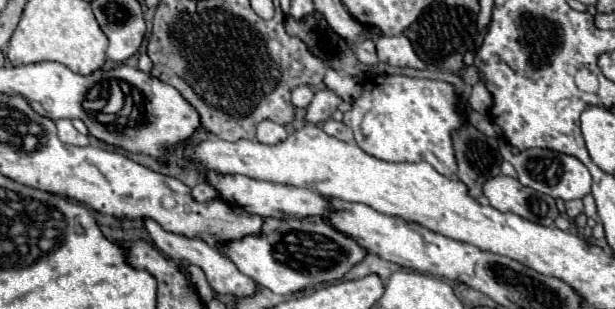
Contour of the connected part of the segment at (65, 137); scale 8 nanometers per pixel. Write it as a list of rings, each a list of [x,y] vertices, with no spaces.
[[[60,119],[56,121],[56,127],[58,127],[58,137],[62,143],[70,143],[70,145],[90,145],[90,139],[82,133],[78,133],[72,125],[70,119]]]

